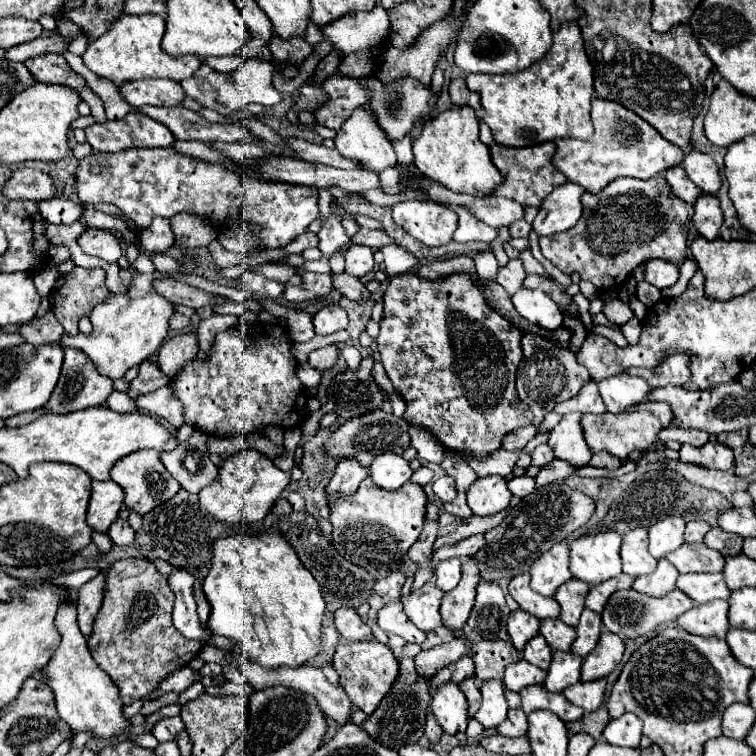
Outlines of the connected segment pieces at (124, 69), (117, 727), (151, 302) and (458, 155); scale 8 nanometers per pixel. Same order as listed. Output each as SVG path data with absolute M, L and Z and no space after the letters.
M122 14L102 38L98 38L86 48L82 60L94 74L114 82L116 86L142 78L170 78L182 82L184 78L190 78L194 74L194 70L202 64L202 60L194 56L182 56L182 58L168 56L160 48L165 28L165 19L158 14L142 14L142 16Z
M62 604L56 614L56 628L62 634L60 648L52 656L50 664L42 670L48 676L48 686L56 694L58 716L74 730L74 732L90 732L96 738L112 738L126 734L130 720L122 714L122 698L118 688L112 684L110 676L94 662L88 644L76 622L76 606Z
M134 270L134 278L124 294L112 294L110 300L104 300L92 310L90 322L94 326L94 332L90 336L84 336L82 332L78 332L76 336L64 334L62 346L72 346L86 352L96 364L98 372L110 376L112 380L122 378L128 368L148 360L166 340L168 320L176 312L174 304L152 288L154 280L158 278L168 278L168 274L162 274L158 270L154 270L152 274L142 274Z
M470 106L448 108L426 120L418 138L414 138L414 164L430 180L472 196L486 196L502 182L502 174L490 160L488 146L478 138L478 118Z

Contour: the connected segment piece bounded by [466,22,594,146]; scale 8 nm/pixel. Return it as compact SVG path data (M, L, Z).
M564 22L560 30L554 34L554 44L546 52L542 60L518 72L514 76L488 76L488 74L468 74L466 84L472 92L482 94L482 108L488 112L484 114L484 122L490 126L492 136L498 144L504 146L536 146L548 140L558 138L578 138L590 140L594 136L594 126L590 120L590 102L594 96L594 74L592 64L584 50L584 40L576 22Z

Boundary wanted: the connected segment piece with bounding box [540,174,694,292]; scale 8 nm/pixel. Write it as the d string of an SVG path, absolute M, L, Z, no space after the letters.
M662 174L650 180L618 178L602 192L582 196L584 212L578 224L558 236L542 236L540 250L564 274L578 272L598 290L610 292L622 286L632 270L648 260L662 258L680 266L688 256L688 230L694 206L672 194Z

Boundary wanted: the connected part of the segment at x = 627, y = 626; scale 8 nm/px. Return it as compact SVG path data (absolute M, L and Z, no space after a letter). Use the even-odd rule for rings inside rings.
M674 588L670 594L662 596L662 598L650 598L646 594L640 594L636 590L618 590L610 596L604 612L602 612L602 624L622 636L622 638L640 638L640 636L650 636L652 632L656 632L656 628L664 626L664 624L672 624L678 616L682 616L686 610L690 610L694 606L694 602L678 588Z

